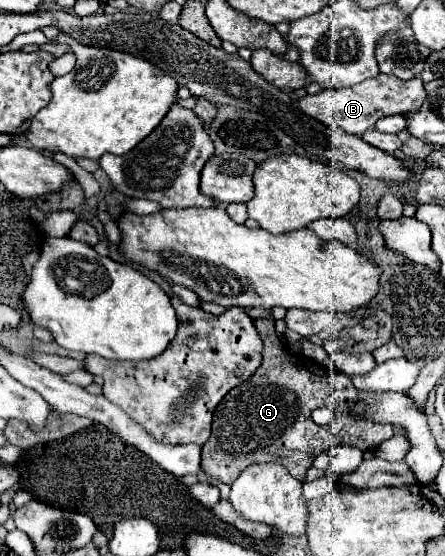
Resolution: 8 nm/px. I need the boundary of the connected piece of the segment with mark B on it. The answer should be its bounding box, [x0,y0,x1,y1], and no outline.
[299,75,427,135]

